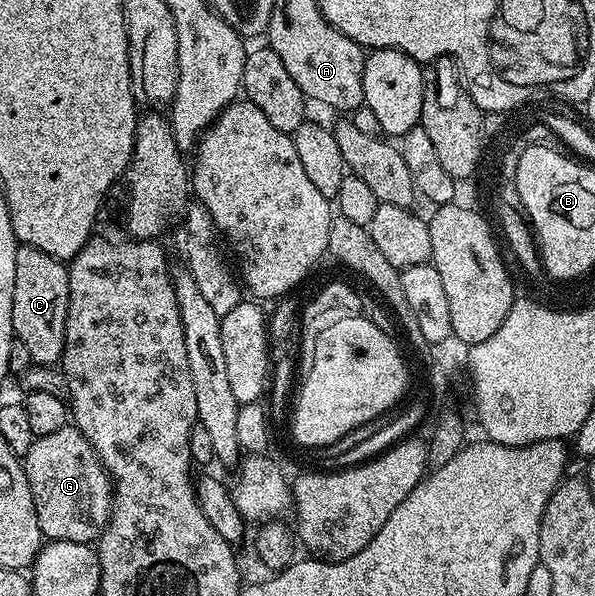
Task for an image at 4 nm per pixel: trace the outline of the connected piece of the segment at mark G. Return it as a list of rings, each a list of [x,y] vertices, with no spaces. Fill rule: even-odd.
[[[67,425],[56,429],[56,433],[37,436],[24,456],[24,466],[28,485],[32,489],[32,501],[36,509],[36,521],[40,521],[43,536],[50,541],[76,541],[77,543],[93,544],[106,528],[114,505],[114,493],[110,475],[102,467],[98,454],[92,445],[80,433],[80,429]]]

